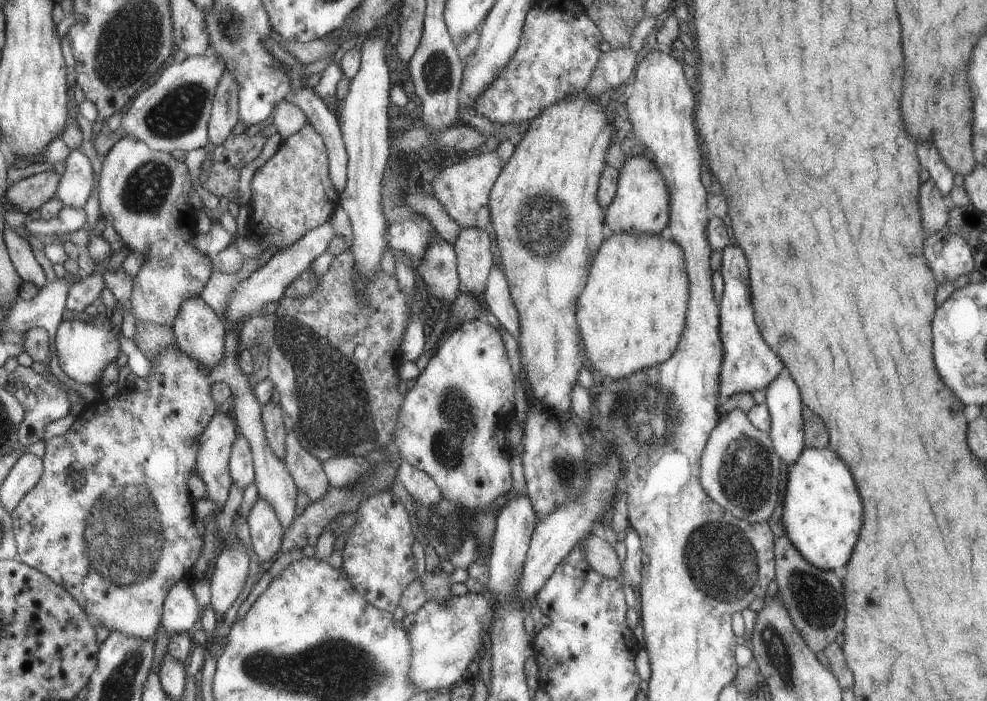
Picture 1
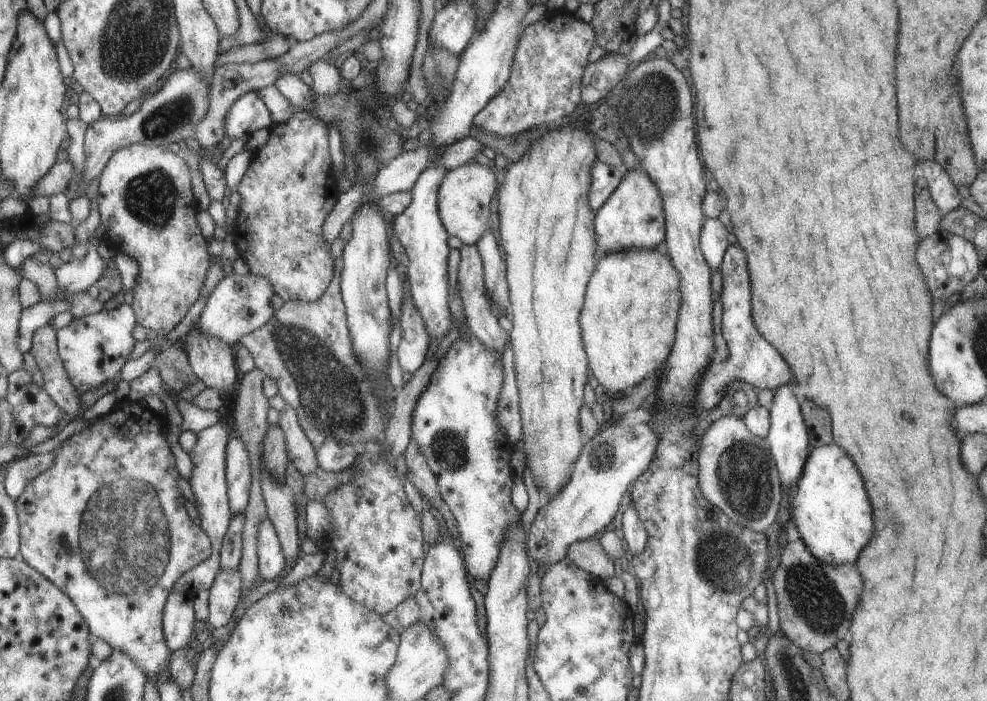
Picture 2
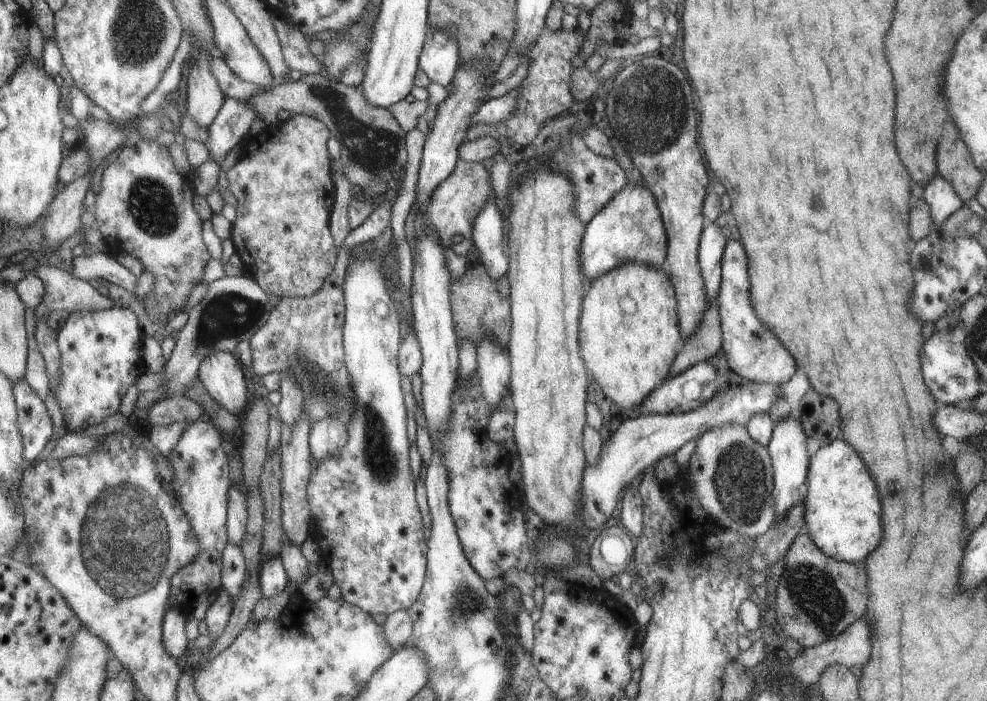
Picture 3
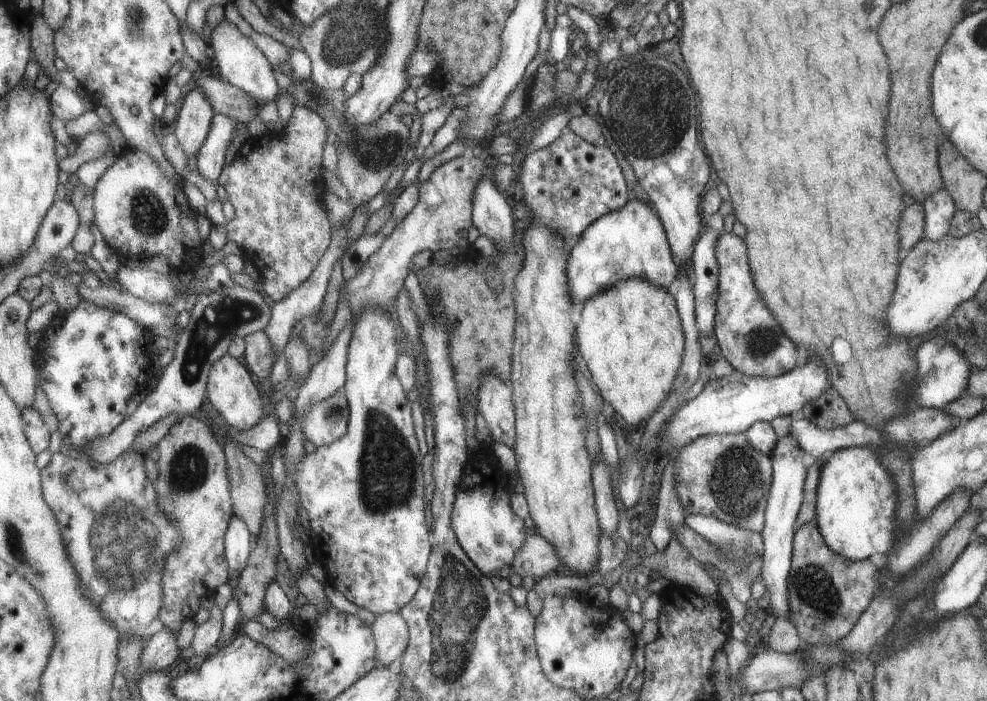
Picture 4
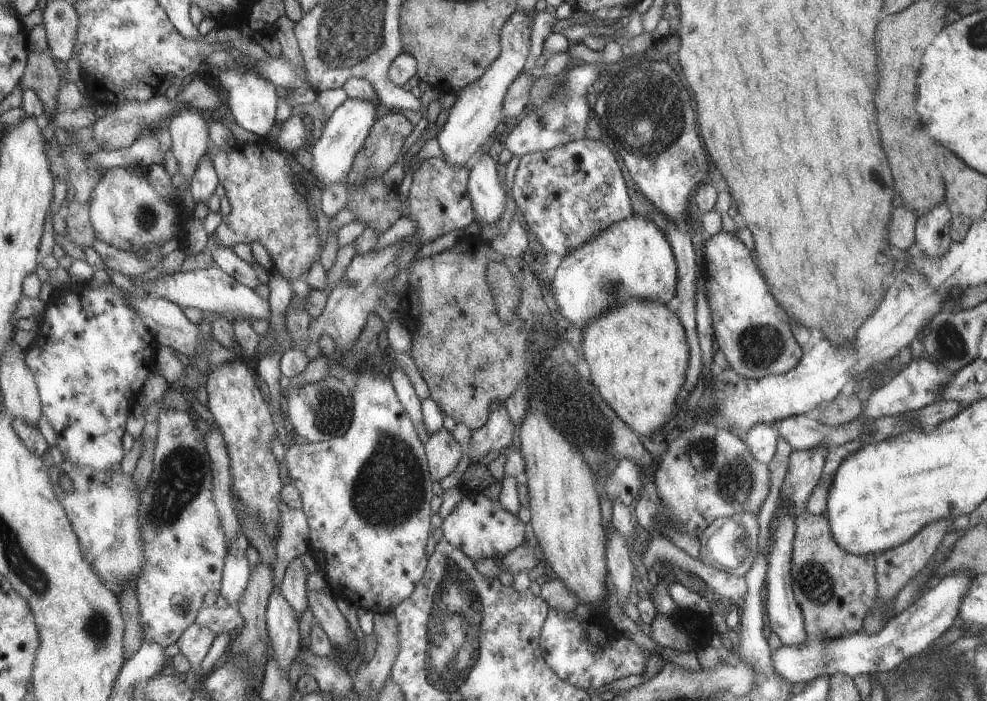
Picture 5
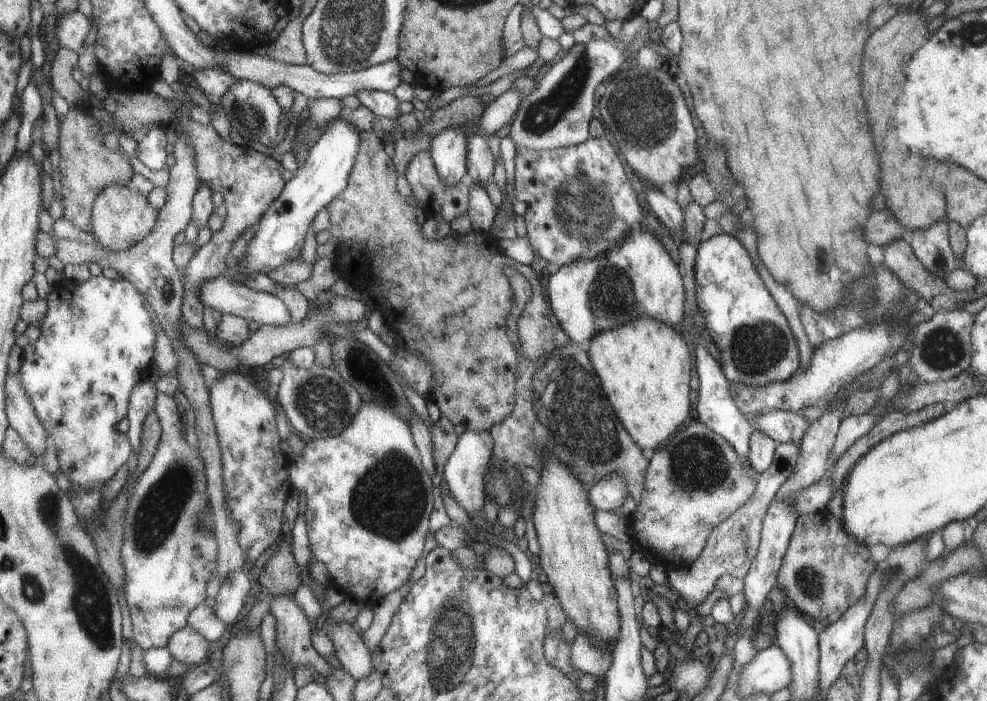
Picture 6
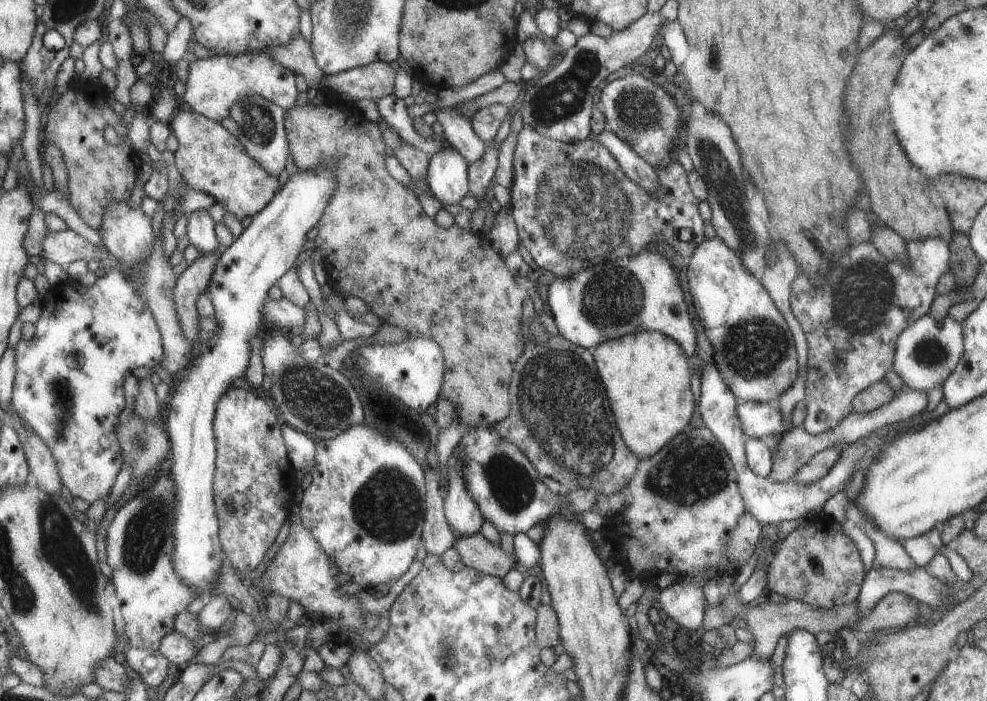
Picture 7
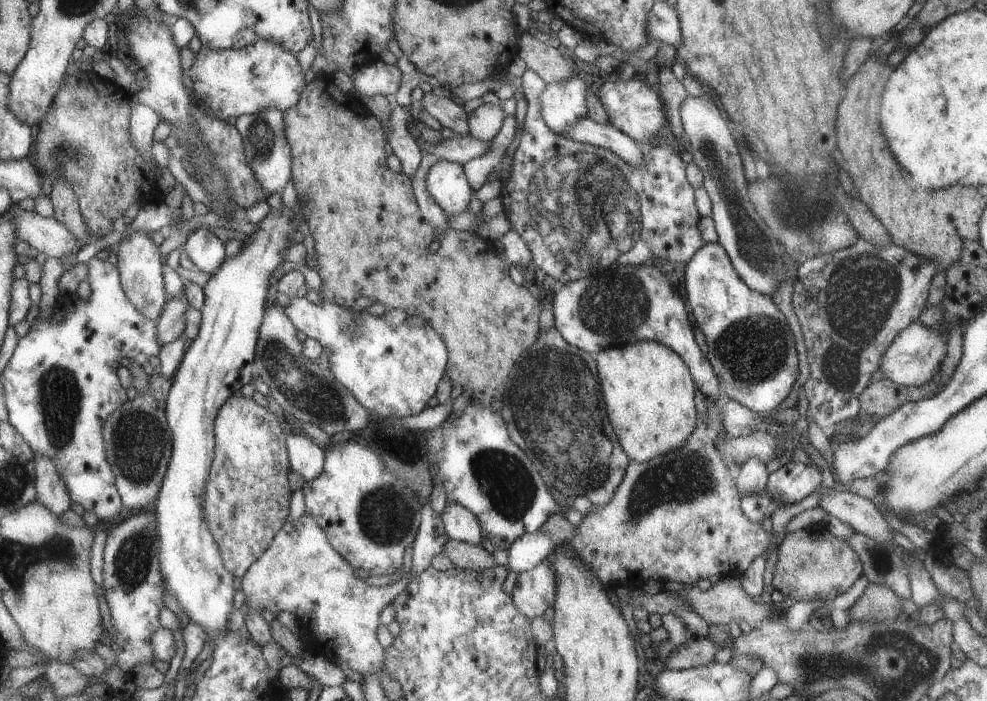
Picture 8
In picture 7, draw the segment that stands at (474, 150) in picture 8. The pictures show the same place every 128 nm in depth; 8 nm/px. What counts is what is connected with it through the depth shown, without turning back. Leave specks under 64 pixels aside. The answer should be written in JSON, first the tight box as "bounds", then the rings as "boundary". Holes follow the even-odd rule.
{"bounds":[374,93,449,156],"boundary":[[[393,93],[375,99],[374,103],[380,115],[379,118],[384,119],[384,122],[399,135],[405,144],[413,145],[427,156],[449,145],[447,141],[442,143],[419,136],[412,127],[412,120],[406,111],[403,99],[398,99]]]}

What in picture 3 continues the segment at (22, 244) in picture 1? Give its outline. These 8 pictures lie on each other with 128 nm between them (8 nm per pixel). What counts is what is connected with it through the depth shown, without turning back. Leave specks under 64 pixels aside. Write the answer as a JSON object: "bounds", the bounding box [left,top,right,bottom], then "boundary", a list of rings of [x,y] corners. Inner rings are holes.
{"bounds":[33,261,115,314],"boundary":[[[43,261],[33,274],[45,284],[47,292],[44,304],[51,311],[64,309],[71,314],[115,308],[115,302],[109,296],[99,294],[89,282],[55,267],[53,261]]]}

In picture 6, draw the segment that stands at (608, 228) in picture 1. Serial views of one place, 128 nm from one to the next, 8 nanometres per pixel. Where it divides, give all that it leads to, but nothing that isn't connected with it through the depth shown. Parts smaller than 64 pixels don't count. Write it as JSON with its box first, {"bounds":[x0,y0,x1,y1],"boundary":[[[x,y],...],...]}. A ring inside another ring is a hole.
{"bounds":[547,229,683,343],"boundary":[[[641,229],[627,233],[615,246],[607,249],[604,255],[596,259],[577,259],[561,265],[556,272],[548,276],[547,298],[553,318],[569,338],[579,343],[589,341],[593,335],[615,328],[635,317],[651,317],[679,326],[683,314],[683,286],[681,276],[669,254],[663,250],[661,242],[649,231]]]}

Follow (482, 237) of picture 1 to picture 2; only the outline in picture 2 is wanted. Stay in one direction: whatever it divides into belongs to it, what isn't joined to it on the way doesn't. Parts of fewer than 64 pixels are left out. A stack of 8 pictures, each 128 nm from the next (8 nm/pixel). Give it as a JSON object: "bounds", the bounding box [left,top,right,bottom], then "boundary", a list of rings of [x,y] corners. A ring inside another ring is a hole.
{"bounds":[457,244,505,356],"boundary":[[[476,244],[463,245],[459,249],[460,261],[457,266],[457,282],[459,296],[462,300],[462,312],[464,314],[464,324],[467,332],[475,335],[485,346],[486,350],[497,351],[500,356],[504,349],[505,332],[497,323],[497,316],[490,309],[490,300],[486,295],[486,288],[484,285],[484,276],[482,269],[482,260]]]}

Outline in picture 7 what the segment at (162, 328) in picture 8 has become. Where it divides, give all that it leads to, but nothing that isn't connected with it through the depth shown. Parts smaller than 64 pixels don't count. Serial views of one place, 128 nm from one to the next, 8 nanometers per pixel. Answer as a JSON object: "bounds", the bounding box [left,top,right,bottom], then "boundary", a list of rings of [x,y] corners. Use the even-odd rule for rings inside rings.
{"bounds":[174,244,225,344],"boundary":[[[219,244],[213,252],[198,255],[177,277],[174,287],[174,305],[180,320],[182,333],[192,344],[195,344],[195,340],[198,338],[199,314],[196,309],[196,302],[208,286],[223,248],[225,247]]]}

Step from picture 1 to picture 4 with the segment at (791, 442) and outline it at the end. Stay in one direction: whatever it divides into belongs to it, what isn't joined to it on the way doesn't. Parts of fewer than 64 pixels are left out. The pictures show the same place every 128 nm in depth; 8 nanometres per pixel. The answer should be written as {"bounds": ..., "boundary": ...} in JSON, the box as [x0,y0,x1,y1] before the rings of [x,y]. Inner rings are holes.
{"bounds":[761,435,806,620],"boundary":[[[787,435],[779,438],[769,458],[772,462],[772,485],[768,491],[767,508],[764,510],[763,554],[761,559],[761,582],[769,592],[769,609],[776,620],[789,618],[789,596],[787,596],[787,576],[791,564],[792,540],[796,532],[796,517],[803,499],[806,470],[801,458],[803,450]]]}

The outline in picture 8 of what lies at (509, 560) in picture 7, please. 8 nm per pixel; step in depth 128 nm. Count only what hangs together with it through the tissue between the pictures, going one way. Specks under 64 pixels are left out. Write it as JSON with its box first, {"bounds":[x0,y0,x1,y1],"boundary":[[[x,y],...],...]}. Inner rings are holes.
{"bounds":[443,539,495,570],"boundary":[[[448,539],[443,542],[443,552],[454,567],[464,570],[487,570],[495,565],[492,554],[487,554],[481,545]]]}

